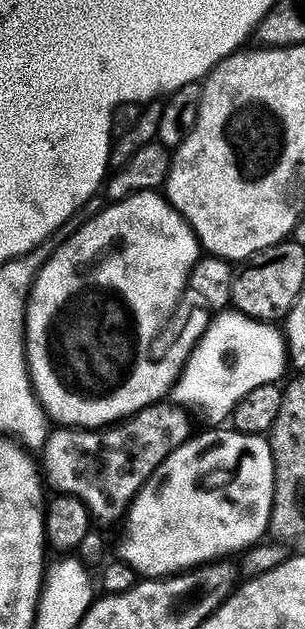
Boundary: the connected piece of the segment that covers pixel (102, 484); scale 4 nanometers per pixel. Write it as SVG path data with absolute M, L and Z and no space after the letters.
M177 404L147 406L139 414L127 417L123 426L111 430L58 430L51 429L40 451L40 470L44 482L51 491L76 496L88 508L91 519L98 522L118 522L125 519L140 488L149 480L155 468L176 448L180 448L192 436L190 418L185 409Z

